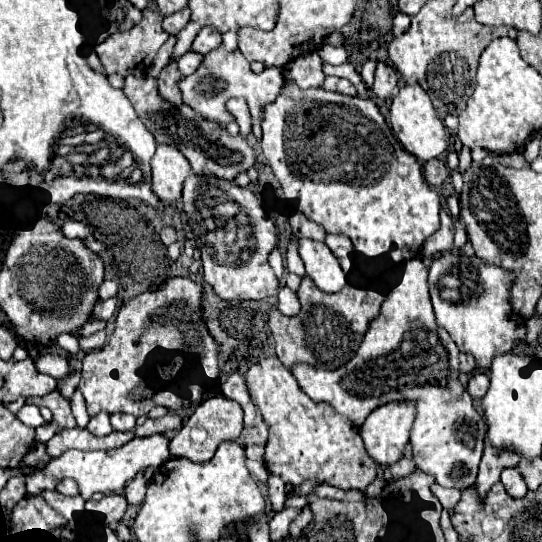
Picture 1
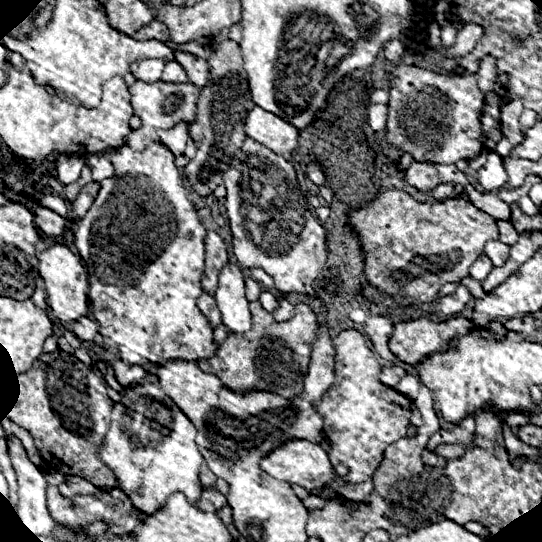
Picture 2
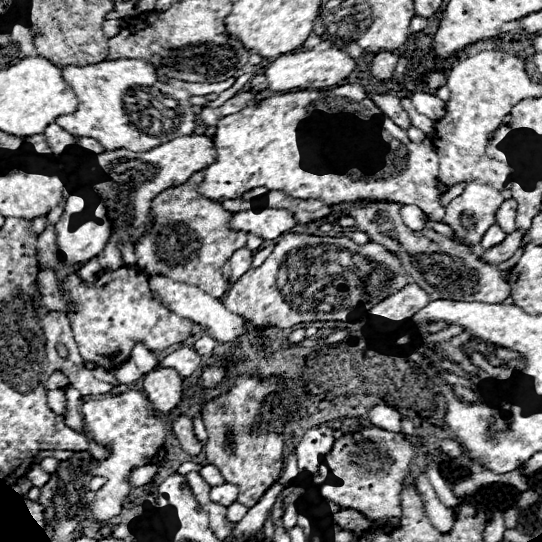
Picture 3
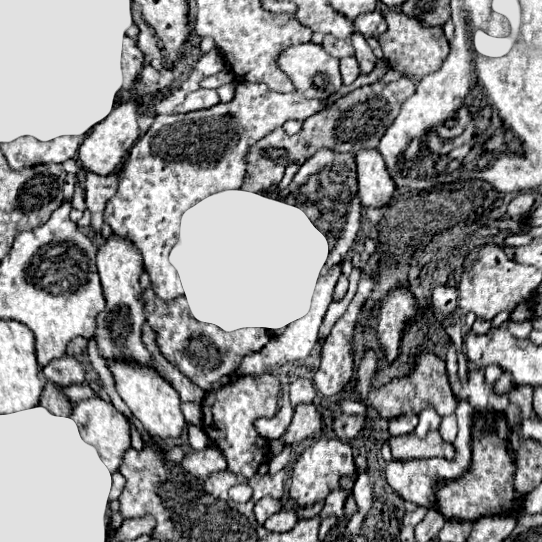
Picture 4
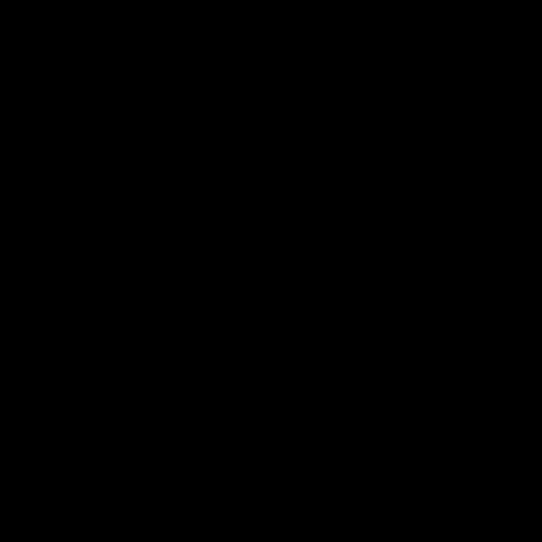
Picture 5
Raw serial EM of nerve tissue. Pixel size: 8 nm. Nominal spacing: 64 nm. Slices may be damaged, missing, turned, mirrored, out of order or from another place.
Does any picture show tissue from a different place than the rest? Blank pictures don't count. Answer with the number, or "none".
none

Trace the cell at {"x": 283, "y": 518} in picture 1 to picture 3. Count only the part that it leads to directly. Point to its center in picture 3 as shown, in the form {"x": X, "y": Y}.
{"x": 56, "y": 399}

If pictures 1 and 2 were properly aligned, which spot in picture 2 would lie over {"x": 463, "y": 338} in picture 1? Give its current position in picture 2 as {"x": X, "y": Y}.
{"x": 188, "y": 458}

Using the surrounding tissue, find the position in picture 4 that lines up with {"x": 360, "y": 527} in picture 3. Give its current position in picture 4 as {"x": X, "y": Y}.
{"x": 531, "y": 308}

